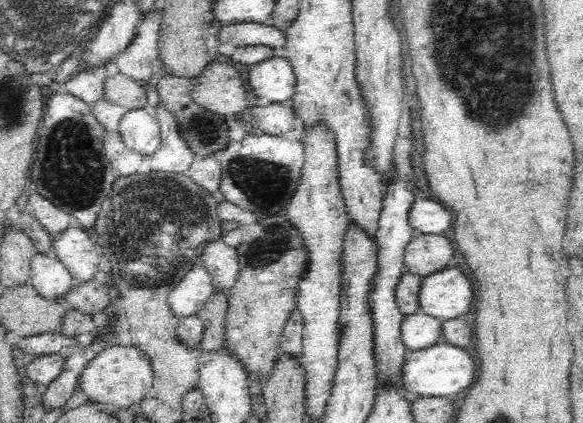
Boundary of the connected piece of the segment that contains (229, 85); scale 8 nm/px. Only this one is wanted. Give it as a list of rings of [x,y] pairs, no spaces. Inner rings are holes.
[[[215,60],[208,63],[207,67],[204,67],[203,71],[192,79],[194,85],[192,93],[193,101],[211,113],[218,113],[219,115],[241,113],[247,107],[247,101],[249,101],[250,97],[245,97],[249,93],[245,89],[245,83],[243,83],[239,71],[233,65],[235,65],[233,61],[219,63],[218,60]]]

